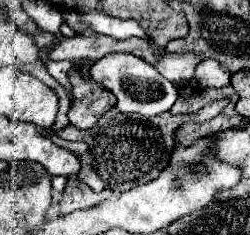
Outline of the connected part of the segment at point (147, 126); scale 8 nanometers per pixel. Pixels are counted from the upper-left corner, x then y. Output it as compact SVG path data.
M229 98L217 100L206 104L202 109L194 114L179 114L173 116L169 112L163 112L155 118L139 118L139 116L125 116L119 114L115 108L109 110L93 128L85 132L85 144L89 150L79 158L81 170L77 178L85 182L91 190L101 192L101 190L111 190L115 194L127 192L135 186L147 184L163 172L163 168L169 164L171 152L173 152L173 132L181 124L187 122L203 123L219 116L223 108L229 104Z

